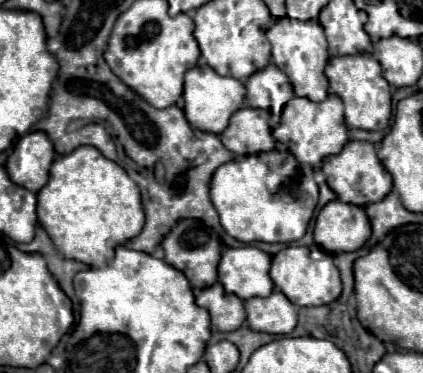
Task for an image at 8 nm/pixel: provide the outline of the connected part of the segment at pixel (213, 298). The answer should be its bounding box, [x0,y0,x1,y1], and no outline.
[196,282,246,332]

